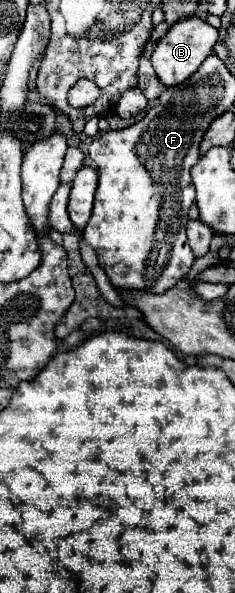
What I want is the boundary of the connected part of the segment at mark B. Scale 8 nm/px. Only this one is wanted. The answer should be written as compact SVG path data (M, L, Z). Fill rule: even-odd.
M188 16L178 20L176 24L172 24L170 32L166 32L166 36L156 44L150 62L160 78L160 82L164 86L176 86L182 84L188 76L192 76L198 66L204 62L204 58L208 58L208 54L212 54L212 48L218 40L218 30L212 28L206 20L198 18L198 16Z

